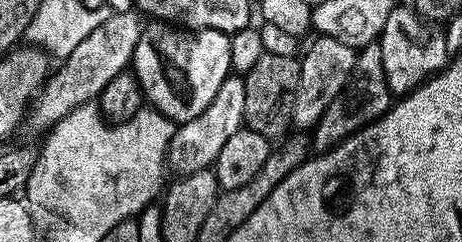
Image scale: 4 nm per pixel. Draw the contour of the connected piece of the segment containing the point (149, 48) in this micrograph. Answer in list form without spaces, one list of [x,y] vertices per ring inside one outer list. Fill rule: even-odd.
[[[159,20],[149,21],[141,29],[130,63],[131,73],[140,81],[151,109],[177,124],[203,112],[231,69],[229,35],[221,30],[185,30]]]

